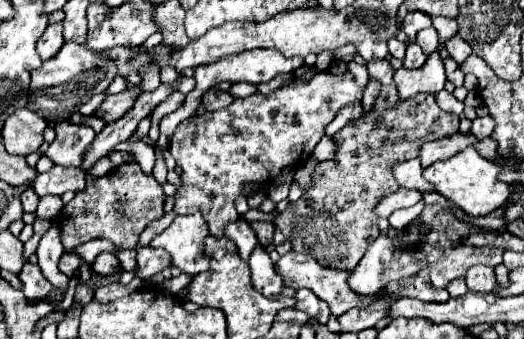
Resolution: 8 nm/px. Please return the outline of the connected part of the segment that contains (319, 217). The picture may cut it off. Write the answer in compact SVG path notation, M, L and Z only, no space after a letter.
M387 60L367 62L367 70L369 70L369 78L373 78L381 84L381 92L375 100L375 106L369 110L367 116L353 120L351 124L347 124L333 136L333 140L339 146L335 158L329 162L317 164L313 170L313 176L311 176L311 186L303 192L303 196L297 202L287 204L287 208L283 212L275 212L275 226L287 236L287 240L291 240L291 246L295 252L313 256L325 268L349 270L349 272L357 266L357 262L365 254L365 250L369 246L369 238L379 234L377 216L373 214L373 210L385 196L399 190L397 180L391 174L393 164L415 158L419 154L419 148L425 142L455 134L459 130L459 116L443 112L437 106L433 94L417 94L409 100L399 100L397 86L393 82L393 68Z

